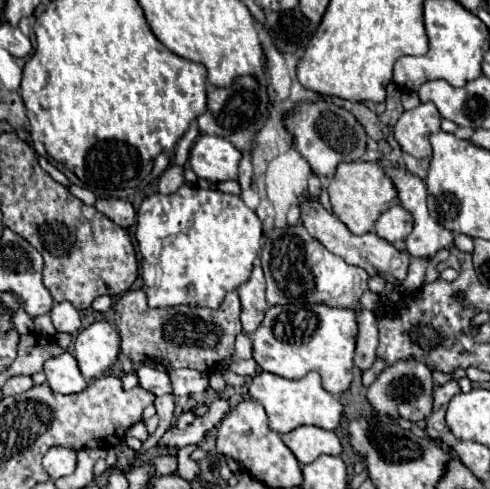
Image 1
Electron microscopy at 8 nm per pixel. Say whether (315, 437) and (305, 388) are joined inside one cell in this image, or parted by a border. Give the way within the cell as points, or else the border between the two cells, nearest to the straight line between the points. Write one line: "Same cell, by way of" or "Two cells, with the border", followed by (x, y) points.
Two cells, with the border (281, 436), (286, 433), (291, 433), (292, 431), (295, 431), (298, 427), (303, 426), (316, 426), (320, 427), (320, 429), (330, 431), (335, 430)

